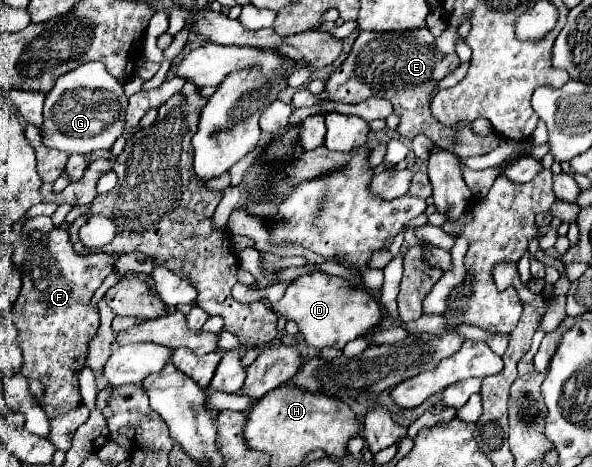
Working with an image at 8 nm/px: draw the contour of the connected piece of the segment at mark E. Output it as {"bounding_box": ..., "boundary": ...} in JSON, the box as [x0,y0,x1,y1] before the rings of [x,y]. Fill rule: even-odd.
{"bounding_box":[320,27,498,159],"boundary":[[[426,27],[390,33],[360,31],[346,61],[336,71],[332,71],[330,79],[326,81],[326,89],[320,99],[328,99],[334,103],[362,103],[368,97],[384,97],[394,105],[394,113],[400,117],[396,131],[402,137],[414,139],[416,135],[426,135],[434,143],[434,147],[450,147],[460,159],[484,155],[498,147],[498,139],[494,135],[478,137],[472,133],[470,127],[458,133],[446,127],[442,129],[428,109],[428,99],[430,93],[436,89],[436,83],[452,73],[458,63],[458,55],[444,57],[436,51],[434,37],[428,33]]]}

